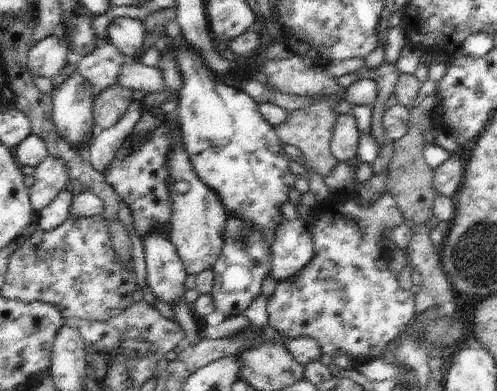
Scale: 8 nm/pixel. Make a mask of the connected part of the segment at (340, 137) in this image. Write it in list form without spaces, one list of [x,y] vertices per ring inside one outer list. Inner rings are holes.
[[[342,114],[334,122],[332,130],[332,142],[330,142],[330,152],[338,162],[346,162],[348,158],[356,158],[356,140],[358,140],[360,130],[356,128],[356,122],[350,114]]]

